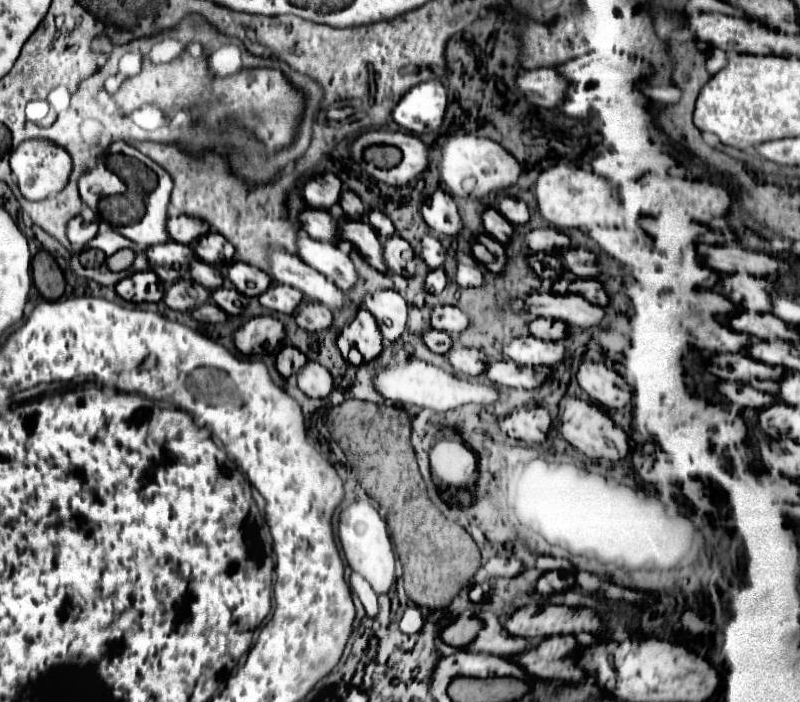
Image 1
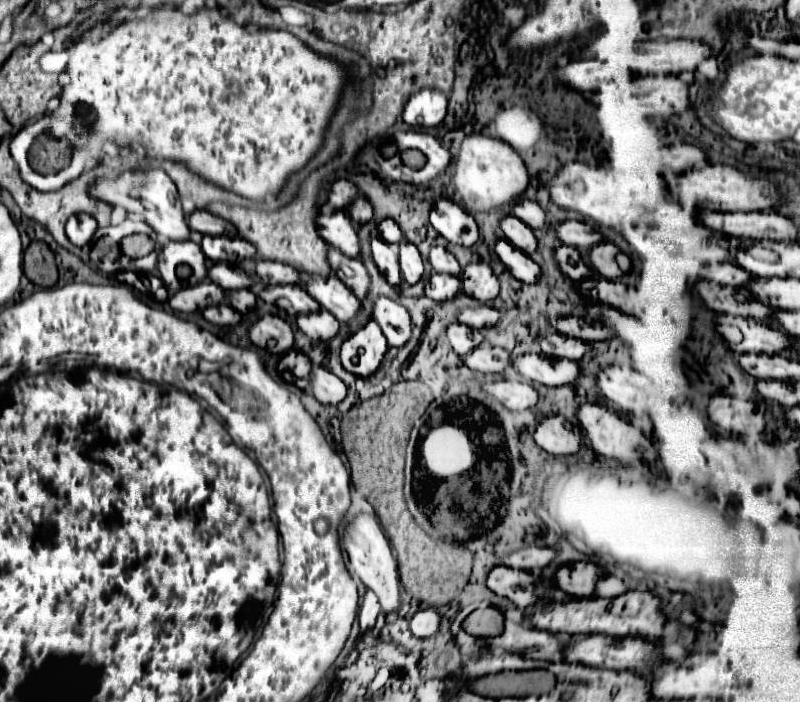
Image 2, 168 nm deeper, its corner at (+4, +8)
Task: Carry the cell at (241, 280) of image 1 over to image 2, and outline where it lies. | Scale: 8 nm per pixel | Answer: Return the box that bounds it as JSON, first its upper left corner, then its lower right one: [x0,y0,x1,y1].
[256,261,302,285]

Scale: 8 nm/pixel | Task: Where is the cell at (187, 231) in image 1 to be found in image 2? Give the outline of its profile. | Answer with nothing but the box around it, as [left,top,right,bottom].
[188,211,238,237]

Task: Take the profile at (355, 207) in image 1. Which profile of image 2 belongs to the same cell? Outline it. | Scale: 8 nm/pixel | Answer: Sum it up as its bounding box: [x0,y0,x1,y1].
[348,197,372,225]

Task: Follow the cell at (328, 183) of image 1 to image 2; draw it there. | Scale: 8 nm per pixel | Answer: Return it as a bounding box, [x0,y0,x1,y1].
[330,179,360,209]

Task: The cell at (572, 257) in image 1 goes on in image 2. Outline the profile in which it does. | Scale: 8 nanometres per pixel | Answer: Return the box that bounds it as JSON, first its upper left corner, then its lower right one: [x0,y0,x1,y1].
[588,243,624,279]

